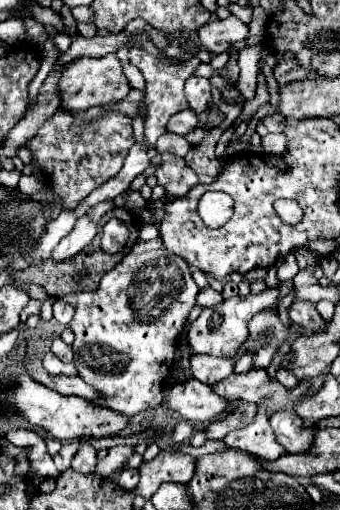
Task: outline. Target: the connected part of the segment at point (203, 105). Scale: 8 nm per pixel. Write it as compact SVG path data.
M190 76L186 80L184 86L184 94L188 100L190 110L194 110L196 114L208 112L210 110L210 98L212 98L212 86L208 78L198 78L198 76Z

